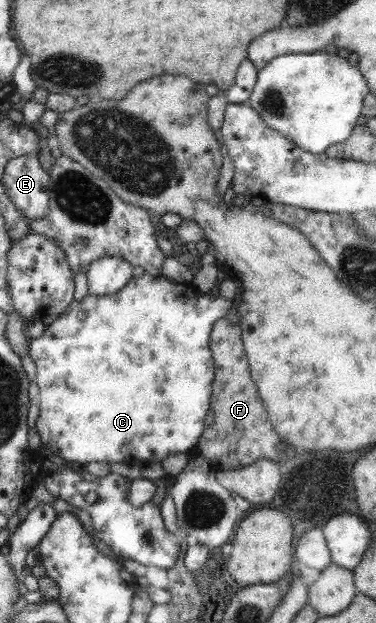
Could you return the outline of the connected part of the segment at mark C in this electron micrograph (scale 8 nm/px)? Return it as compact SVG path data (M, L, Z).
M144 272L140 276L133 276L129 283L112 296L91 296L86 294L80 302L70 305L67 313L60 314L57 319L44 328L37 338L29 339L28 356L35 364L33 380L39 387L38 403L39 414L35 428L40 436L41 443L49 449L55 457L65 461L74 461L86 465L96 463L121 463L130 468L141 466L142 462L158 462L168 455L187 452L194 447L204 431L204 418L210 403L210 381L216 367L212 367L211 351L208 351L208 333L213 329L212 323L232 309L232 301L226 300L215 293L204 294L198 291L190 282L176 283L162 275L153 276Z

